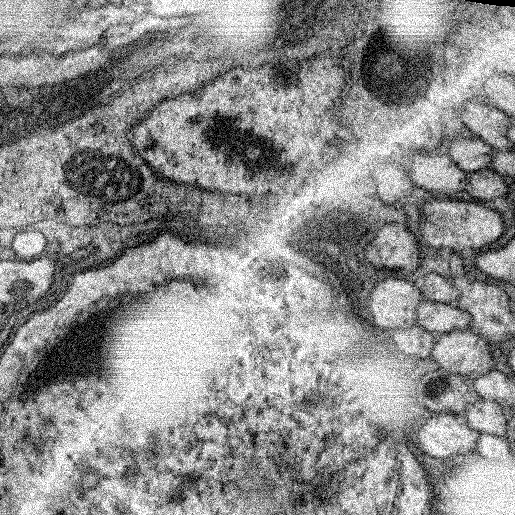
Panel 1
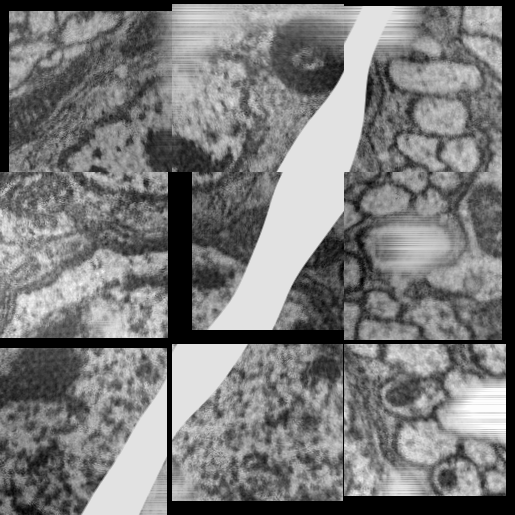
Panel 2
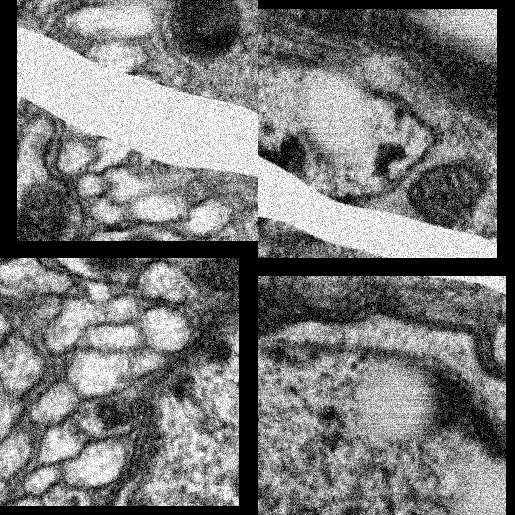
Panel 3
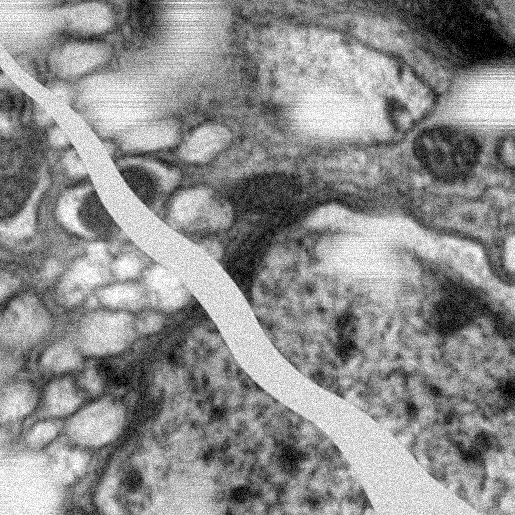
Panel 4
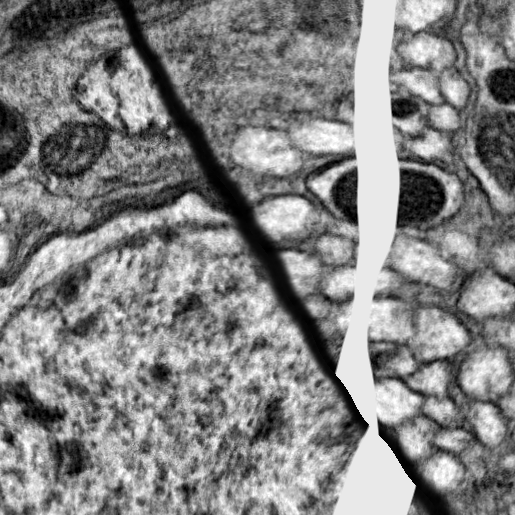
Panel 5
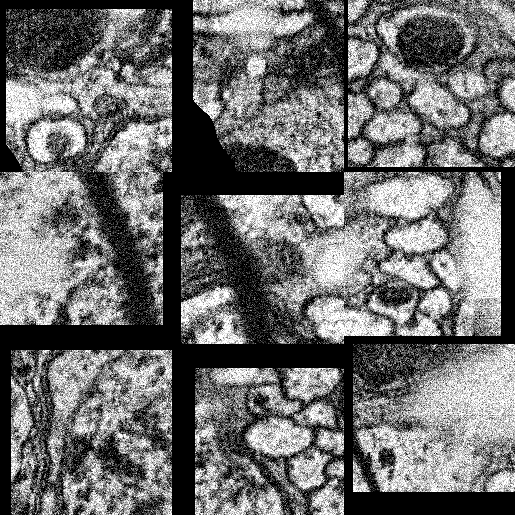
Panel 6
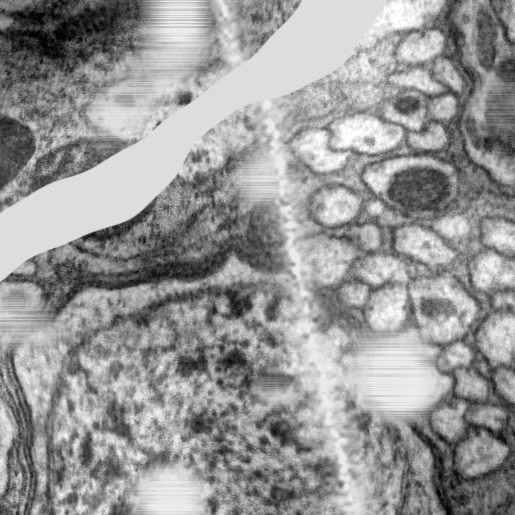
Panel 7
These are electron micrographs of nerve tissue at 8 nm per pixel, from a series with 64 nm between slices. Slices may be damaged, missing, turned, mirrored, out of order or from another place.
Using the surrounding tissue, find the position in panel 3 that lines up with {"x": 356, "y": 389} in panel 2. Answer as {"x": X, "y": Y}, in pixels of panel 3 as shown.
{"x": 147, "y": 410}

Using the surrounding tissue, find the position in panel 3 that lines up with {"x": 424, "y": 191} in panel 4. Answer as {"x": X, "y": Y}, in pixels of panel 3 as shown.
{"x": 414, "y": 289}

